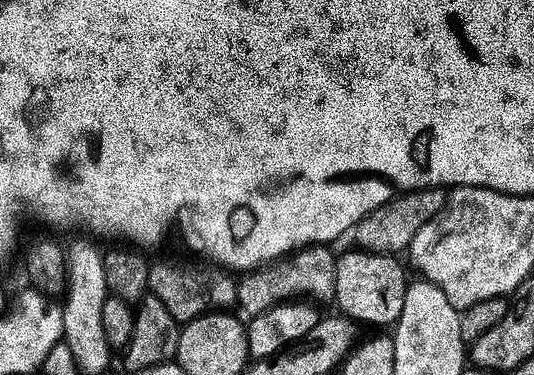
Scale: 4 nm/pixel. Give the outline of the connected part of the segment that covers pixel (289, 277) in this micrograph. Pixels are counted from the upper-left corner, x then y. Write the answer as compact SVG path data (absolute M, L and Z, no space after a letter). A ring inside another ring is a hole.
M312 244L284 261L247 273L241 277L238 287L239 309L243 309L253 318L260 316L276 306L291 303L297 300L309 300L320 304L320 296L335 294L336 292L336 266L338 259L324 244Z

